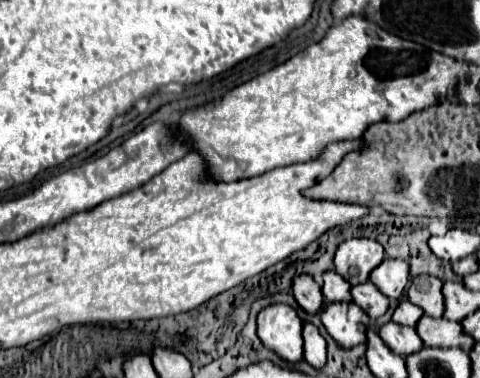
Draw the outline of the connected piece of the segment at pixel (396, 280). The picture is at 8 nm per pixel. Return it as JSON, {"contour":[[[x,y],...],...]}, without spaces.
{"contour":[[[384,258],[384,262],[370,272],[370,282],[390,300],[398,300],[408,286],[408,262],[400,258]]]}

